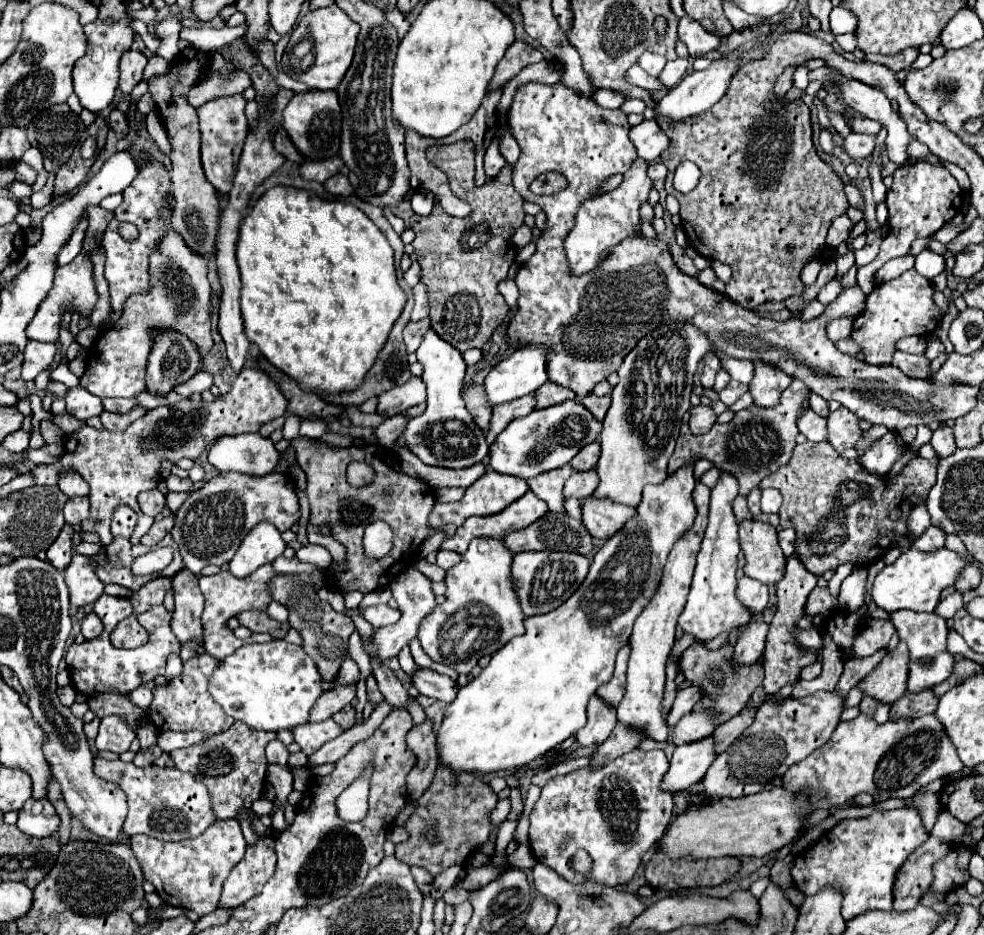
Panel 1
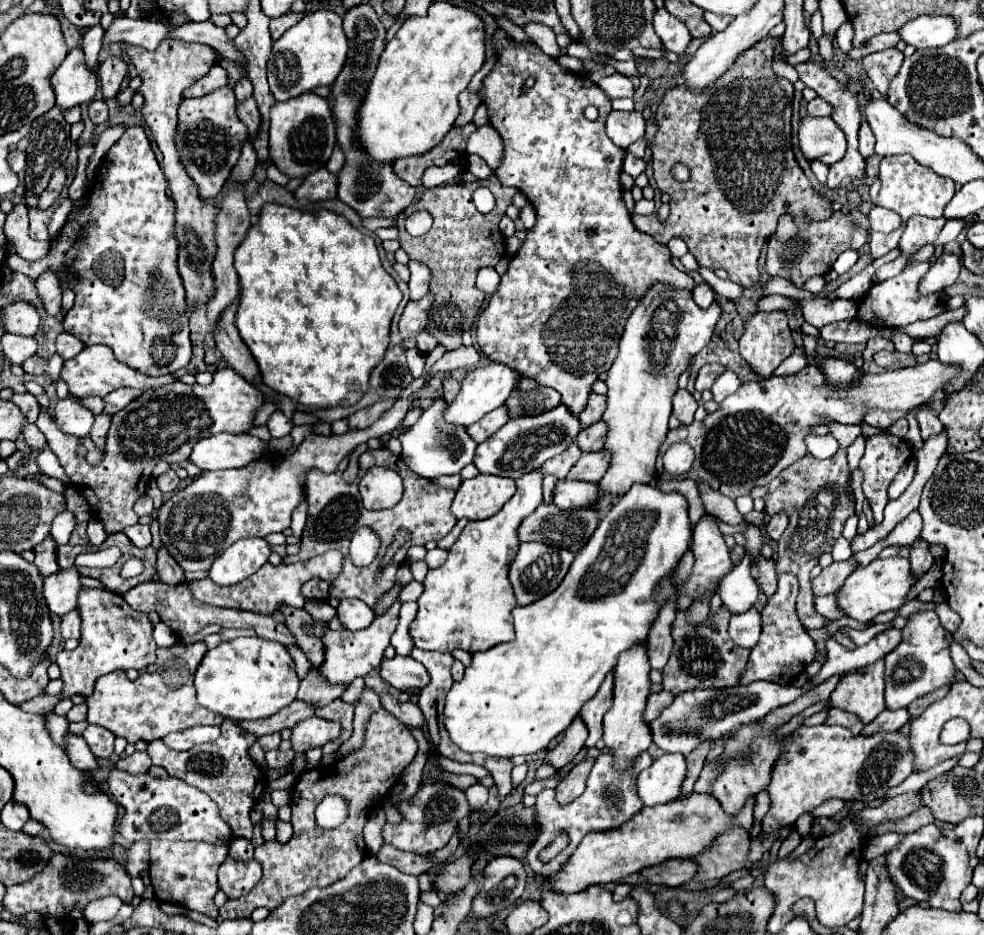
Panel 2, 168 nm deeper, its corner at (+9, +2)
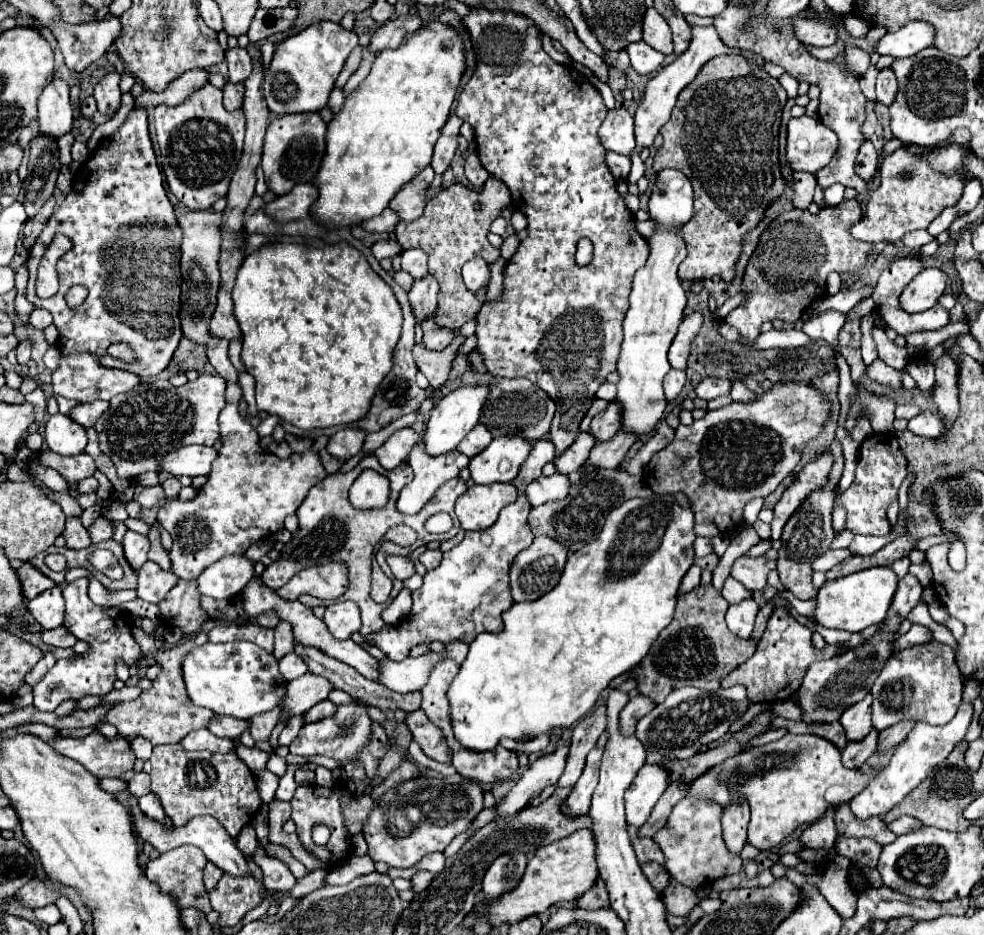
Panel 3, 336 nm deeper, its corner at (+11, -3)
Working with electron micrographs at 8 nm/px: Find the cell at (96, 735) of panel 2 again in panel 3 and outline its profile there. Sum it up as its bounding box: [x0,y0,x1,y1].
[52,730,134,778]

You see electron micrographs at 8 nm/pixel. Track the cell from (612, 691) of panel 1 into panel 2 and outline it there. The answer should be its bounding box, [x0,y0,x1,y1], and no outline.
[580,673,612,749]

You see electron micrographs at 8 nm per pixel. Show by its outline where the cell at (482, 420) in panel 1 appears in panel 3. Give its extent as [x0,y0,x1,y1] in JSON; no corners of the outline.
[414,336,464,390]

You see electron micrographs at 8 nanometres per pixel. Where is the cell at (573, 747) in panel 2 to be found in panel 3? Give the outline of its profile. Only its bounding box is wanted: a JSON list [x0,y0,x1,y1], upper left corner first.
[498,746,570,814]

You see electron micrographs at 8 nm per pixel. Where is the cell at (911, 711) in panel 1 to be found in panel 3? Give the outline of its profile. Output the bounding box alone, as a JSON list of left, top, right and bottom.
[842,730,878,768]

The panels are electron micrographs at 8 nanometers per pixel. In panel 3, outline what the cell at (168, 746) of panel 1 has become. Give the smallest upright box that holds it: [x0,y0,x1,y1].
[180,730,232,754]

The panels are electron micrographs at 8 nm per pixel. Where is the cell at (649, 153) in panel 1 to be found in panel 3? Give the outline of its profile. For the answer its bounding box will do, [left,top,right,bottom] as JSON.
[598,108,636,156]

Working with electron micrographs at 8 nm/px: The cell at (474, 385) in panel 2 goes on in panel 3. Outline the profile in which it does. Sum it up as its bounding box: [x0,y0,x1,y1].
[426,384,490,456]

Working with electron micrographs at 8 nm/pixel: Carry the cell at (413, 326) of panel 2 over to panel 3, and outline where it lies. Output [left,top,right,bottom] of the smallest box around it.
[408,276,438,322]

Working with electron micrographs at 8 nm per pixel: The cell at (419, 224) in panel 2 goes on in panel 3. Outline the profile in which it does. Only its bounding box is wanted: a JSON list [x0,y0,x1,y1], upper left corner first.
[389,166,434,222]

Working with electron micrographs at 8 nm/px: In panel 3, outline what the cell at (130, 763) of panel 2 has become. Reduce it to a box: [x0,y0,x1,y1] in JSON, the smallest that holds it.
[128,772,150,798]

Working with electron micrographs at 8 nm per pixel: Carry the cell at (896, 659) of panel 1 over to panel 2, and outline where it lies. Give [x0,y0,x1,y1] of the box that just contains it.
[830,661,884,725]

